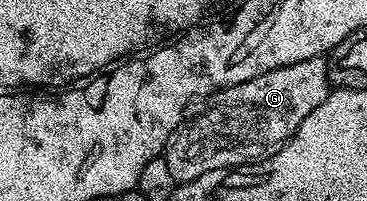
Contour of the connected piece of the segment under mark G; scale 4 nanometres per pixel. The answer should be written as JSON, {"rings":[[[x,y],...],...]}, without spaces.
{"rings":[[[326,56],[308,58],[292,66],[268,70],[268,74],[260,74],[248,82],[222,88],[205,97],[183,119],[166,144],[164,158],[175,182],[195,180],[200,174],[208,174],[208,170],[256,164],[279,152],[300,122],[330,95],[332,89],[326,62]]]}

